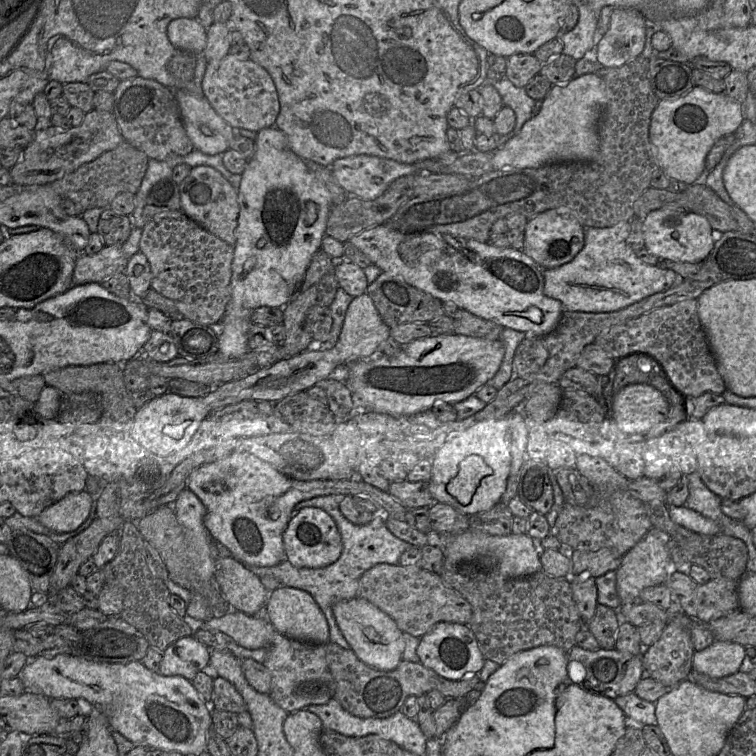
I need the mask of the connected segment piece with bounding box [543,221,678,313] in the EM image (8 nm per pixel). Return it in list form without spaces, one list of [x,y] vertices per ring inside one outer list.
[[[623,221],[605,228],[585,228],[584,246],[573,260],[559,267],[543,270],[545,296],[560,301],[567,311],[603,313],[621,310],[674,286],[677,283],[678,274],[670,269],[648,265],[641,261],[627,244],[629,231],[630,221]]]

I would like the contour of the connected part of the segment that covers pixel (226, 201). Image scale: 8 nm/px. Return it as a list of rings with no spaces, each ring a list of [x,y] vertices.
[[[209,166],[193,167],[179,185],[181,210],[198,225],[230,245],[236,241],[239,203],[236,189],[216,169]]]

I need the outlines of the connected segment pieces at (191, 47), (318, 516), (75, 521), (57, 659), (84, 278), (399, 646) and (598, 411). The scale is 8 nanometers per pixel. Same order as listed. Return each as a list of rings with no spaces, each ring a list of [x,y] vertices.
[[[177,18],[167,27],[172,45],[191,54],[202,54],[207,42],[207,30],[196,18]]]
[[[303,507],[288,522],[283,532],[285,560],[296,567],[319,568],[334,563],[341,555],[343,542],[334,519],[323,509]]]
[[[85,490],[72,492],[32,518],[54,532],[72,532],[88,518],[93,502],[92,495]]]
[[[59,654],[53,658],[40,655],[27,657],[27,664],[17,677],[23,682],[25,692],[42,694],[49,699],[86,699],[105,712],[113,731],[118,731],[136,746],[193,755],[207,751],[207,733],[212,722],[212,710],[201,699],[191,681],[182,676],[163,676],[146,668],[141,661],[109,664],[92,662],[74,654]]]
[[[122,245],[105,246],[94,255],[79,254],[73,271],[73,285],[102,283],[112,276],[123,273],[129,259],[122,251]]]
[[[359,596],[336,601],[332,611],[351,650],[362,662],[374,669],[383,671],[393,670],[399,665],[405,649],[403,632],[388,614]]]
[[[575,389],[563,390],[561,406],[556,415],[543,424],[547,435],[563,433],[586,442],[596,442],[608,437],[609,417],[605,414],[601,404],[587,392]]]

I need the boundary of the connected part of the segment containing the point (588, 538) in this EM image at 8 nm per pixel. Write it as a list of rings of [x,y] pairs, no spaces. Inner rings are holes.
[[[586,454],[579,455],[575,468],[597,491],[598,504],[592,508],[563,504],[552,535],[555,535],[562,545],[567,545],[573,550],[594,552],[608,548],[624,556],[653,527],[646,512],[646,504],[629,494],[627,491],[629,479],[604,459]]]

